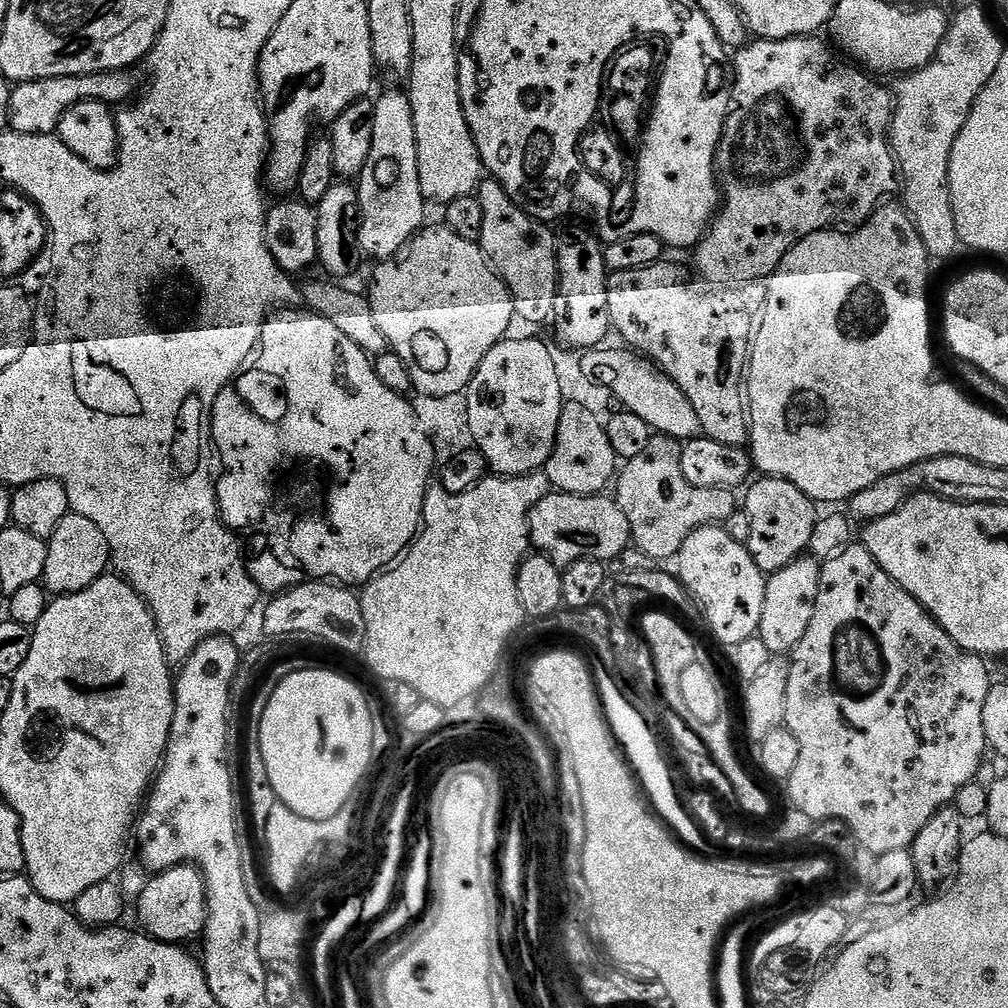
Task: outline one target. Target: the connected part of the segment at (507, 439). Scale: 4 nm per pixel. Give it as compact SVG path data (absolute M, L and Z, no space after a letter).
M505 338L486 354L464 395L473 445L479 448L495 475L527 476L543 469L548 463L557 440L558 421L566 403L560 390L560 371L551 350L536 338Z

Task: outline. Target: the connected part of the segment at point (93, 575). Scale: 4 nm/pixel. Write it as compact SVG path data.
M69 511L68 516L58 522L58 530L54 530L47 541L48 553L42 584L53 597L69 596L86 590L86 586L109 571L112 555L106 534L102 534L102 530L98 530L98 526L90 522L90 518L82 518L82 514Z

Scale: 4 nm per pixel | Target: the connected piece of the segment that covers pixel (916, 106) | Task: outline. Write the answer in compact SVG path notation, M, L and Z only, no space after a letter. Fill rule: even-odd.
M972 4L969 8L961 10L957 16L951 17L948 33L942 42L942 46L938 46L938 54L934 54L934 58L926 66L922 66L917 72L910 72L899 77L900 80L894 87L894 107L892 109L892 127L890 129L890 143L892 146L892 154L896 158L898 165L898 176L902 181L902 192L904 188L903 207L911 216L914 226L918 230L918 238L922 238L922 246L926 246L929 257L933 261L936 260L952 260L956 256L956 251L961 251L960 235L958 234L958 226L954 222L954 206L950 198L950 150L954 150L954 141L958 138L958 134L962 134L962 126L966 126L966 118L970 114L970 110L974 106L974 102L978 98L978 94L986 86L986 82L990 82L990 78L994 78L994 70L998 70L998 62L1002 58L1002 54L1006 51L1006 44L1000 41L1000 36L996 33L994 25L988 21L988 16L979 8L978 5Z

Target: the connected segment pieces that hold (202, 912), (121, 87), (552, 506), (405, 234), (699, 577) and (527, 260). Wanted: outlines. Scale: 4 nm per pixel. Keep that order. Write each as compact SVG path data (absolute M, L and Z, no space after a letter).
M190 864L168 868L145 883L135 904L140 915L139 927L152 939L179 945L195 936L197 939L208 921L208 891L204 885L204 873Z
M128 70L95 72L85 76L42 78L34 82L16 84L10 94L8 128L27 136L51 136L59 129L62 114L66 114L66 110L70 110L70 106L78 102L98 100L101 104L109 106L127 105L137 95L136 80L132 74Z
M549 491L528 519L530 544L539 555L550 558L560 569L579 560L615 561L632 544L630 522L611 495L579 496L569 492Z
M392 88L380 97L375 97L374 110L374 142L370 142L370 158L366 158L366 166L358 178L356 197L360 200L360 230L358 242L361 253L365 257L373 256L373 261L383 262L398 255L412 241L412 237L425 227L424 207L426 201L422 194L420 175L418 174L418 142L414 130L414 114L412 104L408 101L407 91Z
M727 527L699 528L694 530L694 534L690 534L690 538L686 538L679 557L681 572L678 579L698 605L703 619L705 621L708 619L708 628L716 635L718 643L734 646L738 642L746 642L759 633L762 610L766 606L768 582L765 573L761 572L754 558L749 554L747 544L739 544L737 540L730 538Z
M481 179L478 199L482 206L482 234L478 243L510 290L516 316L528 324L544 324L547 320L549 323L556 315L556 295L560 289L556 232L522 211L494 179Z

